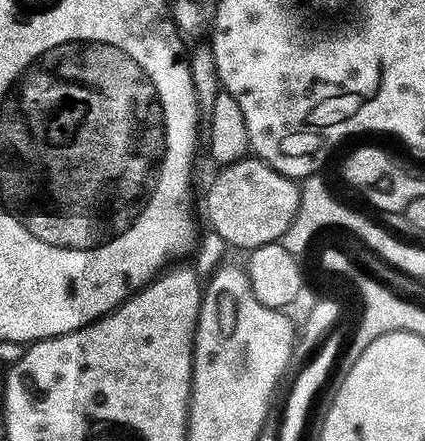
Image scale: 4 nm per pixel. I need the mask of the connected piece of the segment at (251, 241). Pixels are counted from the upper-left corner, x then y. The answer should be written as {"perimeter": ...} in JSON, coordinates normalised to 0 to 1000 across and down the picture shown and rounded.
{"perimeter":[[[602,354],[527,374],[515,390],[482,449],[494,519],[515,531],[536,560],[572,562],[581,571],[659,546],[701,481],[708,442],[701,415]]]}

